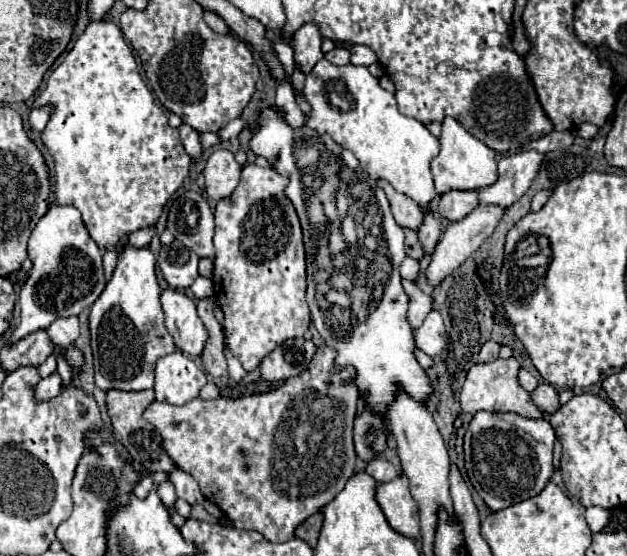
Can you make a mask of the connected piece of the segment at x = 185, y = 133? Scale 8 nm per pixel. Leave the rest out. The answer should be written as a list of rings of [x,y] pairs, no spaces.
[[[181,124],[181,126],[179,126],[179,136],[181,136],[181,142],[183,142],[187,154],[189,154],[191,158],[199,158],[199,156],[201,156],[199,132],[193,130],[193,128],[187,126],[187,124]]]

